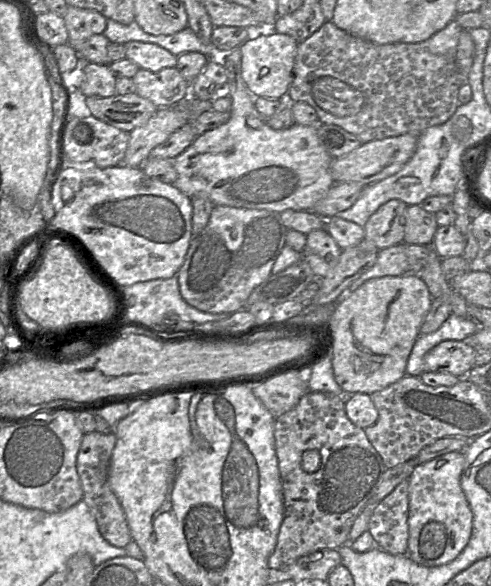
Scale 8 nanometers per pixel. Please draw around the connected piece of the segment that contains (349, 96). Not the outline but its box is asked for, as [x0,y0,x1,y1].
[286,19,462,144]

